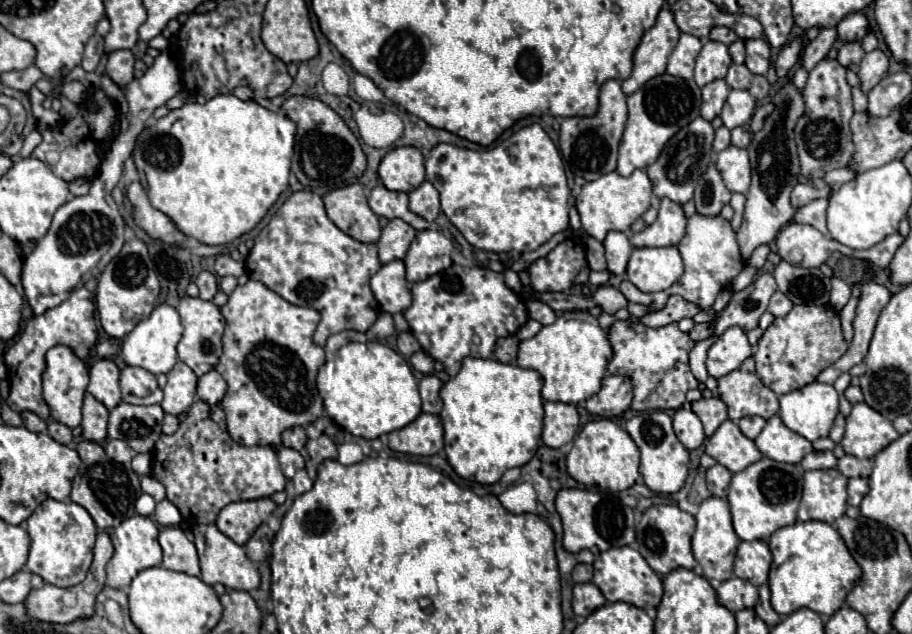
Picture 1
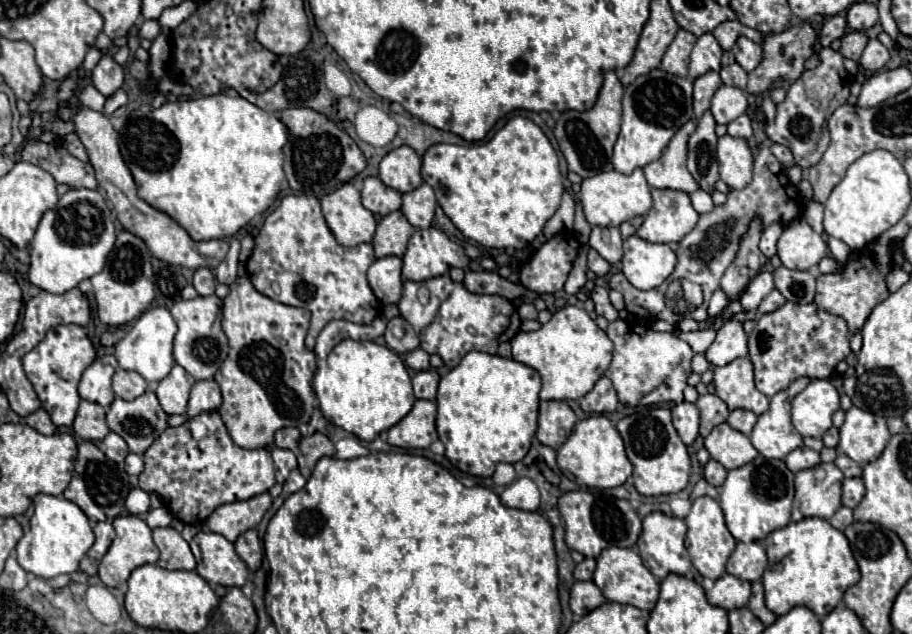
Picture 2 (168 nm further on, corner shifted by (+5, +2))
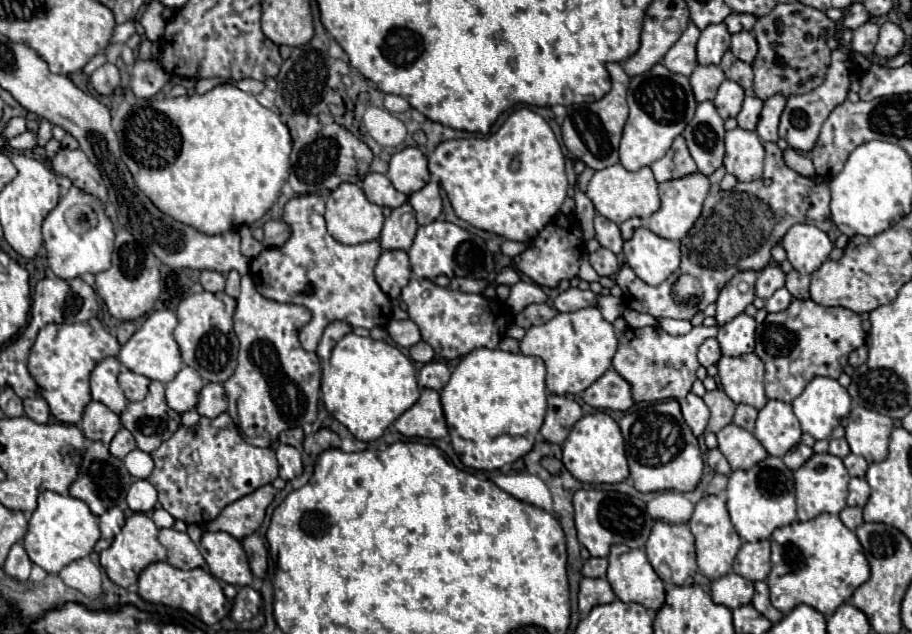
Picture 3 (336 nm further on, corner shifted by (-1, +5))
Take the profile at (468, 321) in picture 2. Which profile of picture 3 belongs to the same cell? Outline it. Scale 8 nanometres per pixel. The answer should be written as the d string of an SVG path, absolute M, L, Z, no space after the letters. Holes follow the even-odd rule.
M411 278L401 292L401 298L409 306L409 318L419 326L421 340L427 342L435 350L435 354L445 360L467 356L475 348L497 348L509 326L509 312L503 318L501 306L493 306L479 294L465 294L441 288L431 280Z

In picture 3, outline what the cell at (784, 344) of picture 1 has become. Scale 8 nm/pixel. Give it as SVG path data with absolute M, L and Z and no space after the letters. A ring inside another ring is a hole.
M793 300L787 310L767 314L755 342L755 354L765 364L765 394L771 400L793 402L815 378L839 378L853 350L865 344L859 314L841 306L821 306L813 300Z

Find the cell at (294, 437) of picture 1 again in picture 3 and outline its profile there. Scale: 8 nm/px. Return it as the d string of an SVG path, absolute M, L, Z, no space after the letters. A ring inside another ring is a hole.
M289 428L285 432L279 434L279 442L281 444L289 444L289 446L295 446L297 450L303 450L303 428Z

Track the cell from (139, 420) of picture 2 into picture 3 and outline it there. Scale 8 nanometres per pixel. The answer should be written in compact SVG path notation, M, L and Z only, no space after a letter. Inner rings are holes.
M151 382L149 394L141 402L129 402L121 422L135 436L139 450L153 452L181 426L181 414L167 406L163 382Z

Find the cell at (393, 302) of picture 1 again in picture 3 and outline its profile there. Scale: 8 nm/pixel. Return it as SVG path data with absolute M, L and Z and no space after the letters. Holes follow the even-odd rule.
M385 250L375 266L375 280L381 286L381 290L397 300L401 294L401 288L411 278L411 266L409 256L405 250Z

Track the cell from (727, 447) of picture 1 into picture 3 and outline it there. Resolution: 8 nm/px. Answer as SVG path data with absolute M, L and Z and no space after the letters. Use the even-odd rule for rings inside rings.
M729 424L719 430L717 440L731 470L749 470L767 458L767 450L759 444L759 440L737 424Z

